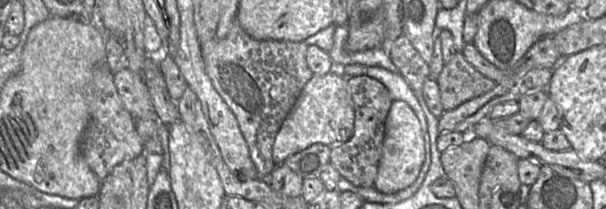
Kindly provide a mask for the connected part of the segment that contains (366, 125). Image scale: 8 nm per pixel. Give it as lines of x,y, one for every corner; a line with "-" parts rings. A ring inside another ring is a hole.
366,74
350,77
347,84
355,109
354,133
348,141
335,146
329,146
331,147
330,164
340,173
342,178
345,178
353,185
364,188
374,187
382,155
385,123
393,99
388,89
380,81

